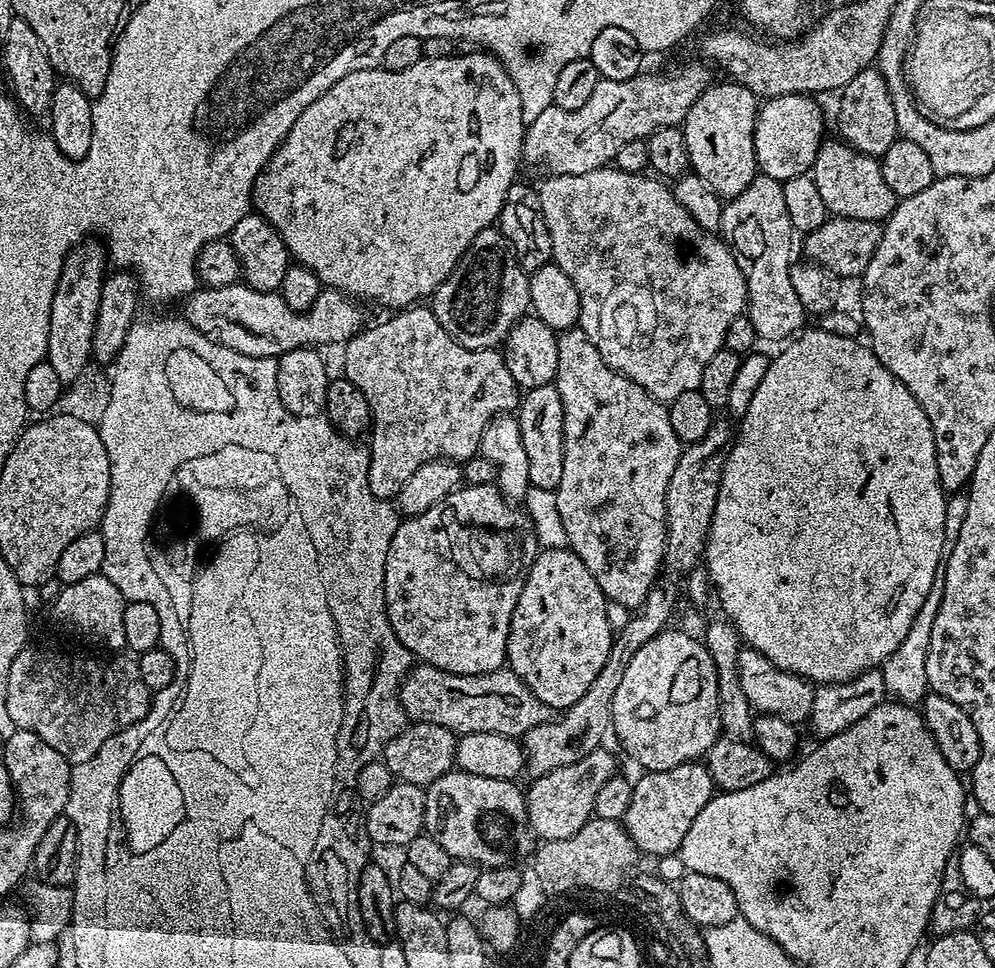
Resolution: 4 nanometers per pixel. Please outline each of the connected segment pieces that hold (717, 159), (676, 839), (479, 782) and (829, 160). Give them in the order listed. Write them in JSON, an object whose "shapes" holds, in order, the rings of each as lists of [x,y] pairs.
{"shapes":[[[[727,83],[709,86],[690,106],[682,125],[691,171],[697,172],[721,198],[742,194],[758,175],[754,154],[758,97],[742,84]]],[[[693,762],[665,772],[644,772],[641,777],[632,786],[630,806],[626,806],[622,821],[624,830],[648,858],[679,853],[686,830],[690,830],[694,818],[702,814],[702,806],[714,795],[708,769],[703,763]]],[[[459,770],[442,774],[442,778],[424,788],[427,835],[440,843],[453,861],[466,860],[481,869],[509,863],[517,855],[516,847],[528,828],[526,796],[518,785],[510,780],[482,778],[482,774]]],[[[836,138],[825,139],[820,145],[818,158],[810,175],[822,194],[822,202],[826,202],[832,216],[883,222],[898,203],[894,190],[890,190],[890,186],[886,186],[886,178],[882,178],[879,159],[855,152]]]]}

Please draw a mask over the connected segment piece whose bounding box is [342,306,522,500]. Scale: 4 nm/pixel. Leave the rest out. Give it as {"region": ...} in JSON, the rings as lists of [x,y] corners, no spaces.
{"region":[[[413,306],[389,316],[392,316],[389,320],[357,332],[342,348],[343,379],[354,382],[354,386],[366,394],[366,402],[370,402],[372,444],[368,457],[368,485],[380,500],[392,500],[406,478],[426,462],[442,459],[465,462],[477,455],[488,423],[501,414],[515,413],[522,395],[510,370],[506,370],[503,355],[496,348],[462,346],[438,322],[431,307]]]}

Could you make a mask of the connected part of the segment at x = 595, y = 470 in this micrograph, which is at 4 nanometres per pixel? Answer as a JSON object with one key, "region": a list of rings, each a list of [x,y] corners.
{"region":[[[579,326],[570,328],[566,332],[557,335],[558,342],[558,370],[556,371],[555,386],[558,394],[562,394],[562,410],[564,411],[564,457],[562,458],[562,482],[556,487],[556,505],[558,514],[562,518],[562,526],[566,530],[568,539],[567,547],[582,558],[586,570],[594,574],[598,586],[604,591],[605,597],[613,604],[620,604],[629,610],[640,607],[640,603],[646,598],[646,594],[657,583],[662,572],[664,562],[664,547],[668,537],[667,528],[667,487],[670,485],[671,474],[678,466],[682,445],[680,439],[674,434],[674,426],[670,426],[668,409],[661,401],[656,400],[642,390],[630,378],[626,378],[620,372],[614,371],[602,358],[600,351],[594,346],[592,339],[586,335]]]}

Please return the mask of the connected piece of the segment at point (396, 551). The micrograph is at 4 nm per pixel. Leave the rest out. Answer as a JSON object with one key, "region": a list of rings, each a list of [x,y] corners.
{"region":[[[495,483],[486,485],[461,486],[448,496],[443,496],[430,510],[422,510],[422,514],[401,519],[396,527],[394,538],[390,538],[390,550],[386,550],[386,574],[384,575],[384,601],[386,614],[398,642],[402,642],[405,653],[413,652],[417,661],[434,666],[450,674],[473,676],[486,674],[505,667],[508,659],[508,635],[510,622],[514,614],[514,606],[518,606],[518,594],[522,594],[522,586],[528,577],[528,568],[536,560],[538,541],[532,530],[532,520],[527,512],[521,510],[513,501],[501,494]]]}

